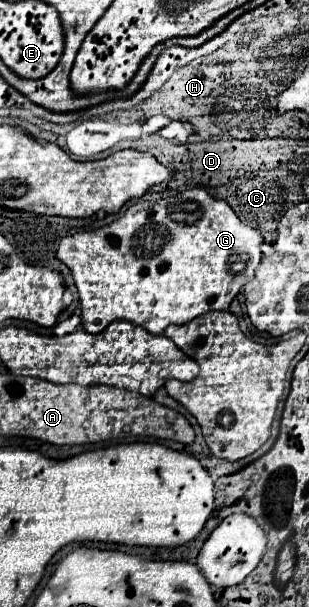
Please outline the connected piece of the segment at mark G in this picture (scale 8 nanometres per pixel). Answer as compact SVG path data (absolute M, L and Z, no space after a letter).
M193 187L159 201L137 201L111 225L63 237L57 257L73 273L87 333L101 333L111 321L125 319L153 335L161 335L167 325L183 325L207 311L229 309L233 297L259 265L261 243L259 231L245 225L225 201L213 199L201 187Z

